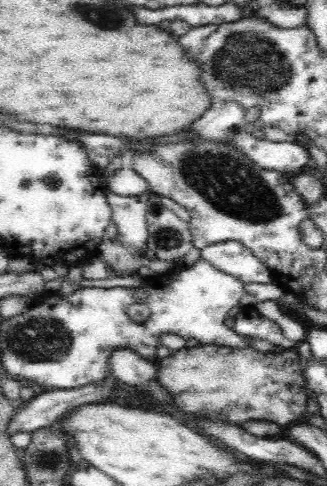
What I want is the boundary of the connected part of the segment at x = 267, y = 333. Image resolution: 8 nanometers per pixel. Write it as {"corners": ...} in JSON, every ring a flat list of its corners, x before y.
{"corners":[[244,308,234,317,233,330,239,336,258,337,263,341,269,341,278,349,292,350,297,348,297,343,286,339,281,334,279,327,259,314,255,308]]}

